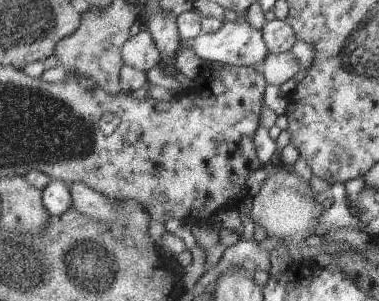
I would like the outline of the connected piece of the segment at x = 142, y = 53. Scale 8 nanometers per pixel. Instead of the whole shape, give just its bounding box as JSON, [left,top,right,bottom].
[121,30,161,73]

